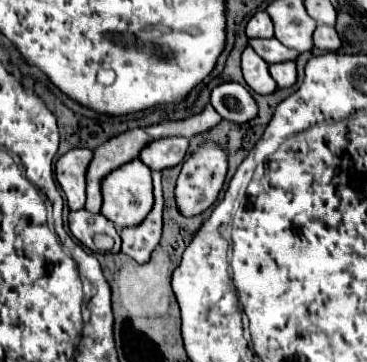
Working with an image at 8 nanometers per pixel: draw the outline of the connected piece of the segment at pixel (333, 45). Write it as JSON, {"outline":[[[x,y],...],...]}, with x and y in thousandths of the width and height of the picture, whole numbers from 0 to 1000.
{"outline":[[[872,69],[856,86],[856,130],[877,135],[877,141],[921,141],[932,130],[932,113],[910,75]]]}

